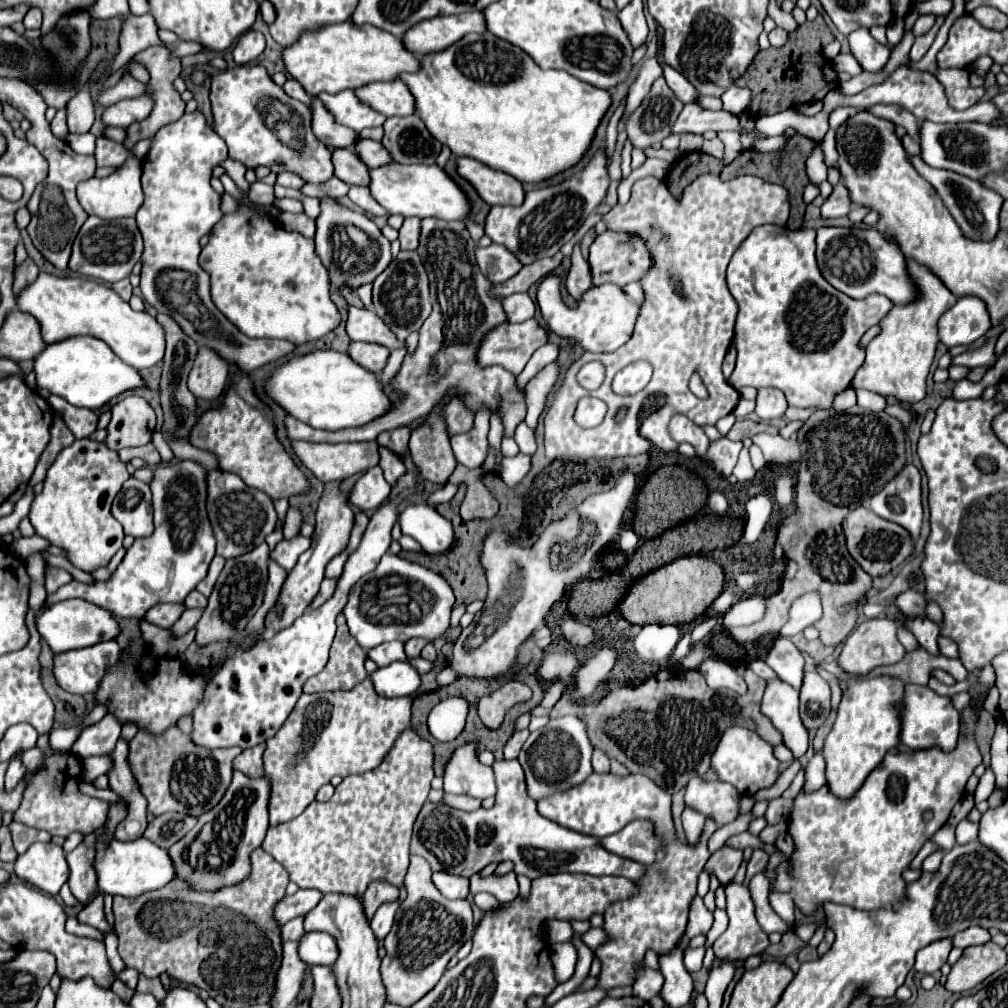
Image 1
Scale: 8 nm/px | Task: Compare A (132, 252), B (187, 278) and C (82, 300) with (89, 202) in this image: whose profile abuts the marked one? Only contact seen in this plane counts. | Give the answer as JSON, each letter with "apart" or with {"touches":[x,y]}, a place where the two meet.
{"A":{"touches":[111,218]},"B":{"touches":[141,189]},"C":"apart"}

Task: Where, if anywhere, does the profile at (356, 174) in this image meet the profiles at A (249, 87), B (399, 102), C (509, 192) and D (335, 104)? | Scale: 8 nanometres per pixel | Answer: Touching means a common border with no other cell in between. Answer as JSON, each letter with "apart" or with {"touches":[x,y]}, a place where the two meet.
{"A":{"touches":[332,163]},"B":"apart","C":"apart","D":"apart"}

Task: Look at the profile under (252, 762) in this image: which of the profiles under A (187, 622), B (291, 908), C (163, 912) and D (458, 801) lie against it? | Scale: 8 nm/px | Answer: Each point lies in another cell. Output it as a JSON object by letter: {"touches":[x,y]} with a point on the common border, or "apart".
{"A":"apart","B":"apart","C":"apart","D":"apart"}

